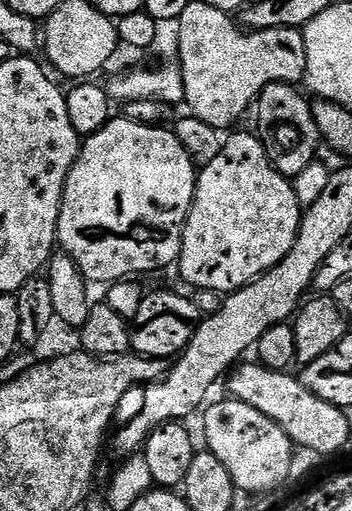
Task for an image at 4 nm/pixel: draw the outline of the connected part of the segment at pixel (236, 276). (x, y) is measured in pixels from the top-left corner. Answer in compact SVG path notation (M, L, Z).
M230 132L224 138L219 155L215 155L215 159L211 159L211 163L207 163L197 174L197 190L193 196L193 206L189 212L189 217L185 220L185 230L181 236L181 255L179 258L179 266L181 265L181 277L189 285L194 285L197 289L210 289L213 293L221 293L220 295L228 295L241 289L244 285L250 285L257 277L262 277L268 269L275 267L287 255L287 251L291 251L291 247L297 238L297 232L301 226L301 214L303 206L299 203L299 199L293 190L292 180L288 177L282 177L281 172L269 162L269 156L262 145L260 139L252 132L249 133L233 133Z

